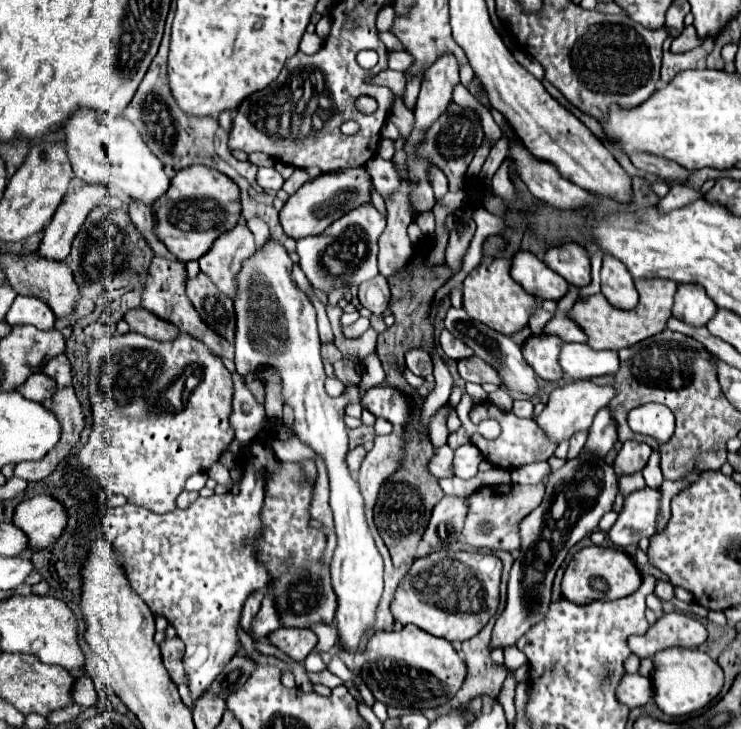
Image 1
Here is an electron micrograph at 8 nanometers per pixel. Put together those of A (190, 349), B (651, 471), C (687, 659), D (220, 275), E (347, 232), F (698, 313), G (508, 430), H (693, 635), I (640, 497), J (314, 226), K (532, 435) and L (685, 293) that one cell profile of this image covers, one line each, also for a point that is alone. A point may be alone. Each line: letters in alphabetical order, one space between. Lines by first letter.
A
B
C
D
E
F L
G K
H
I
J

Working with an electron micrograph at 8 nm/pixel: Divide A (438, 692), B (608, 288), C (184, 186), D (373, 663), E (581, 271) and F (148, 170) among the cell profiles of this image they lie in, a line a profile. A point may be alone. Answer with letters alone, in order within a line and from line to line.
A D
B
C
E
F

